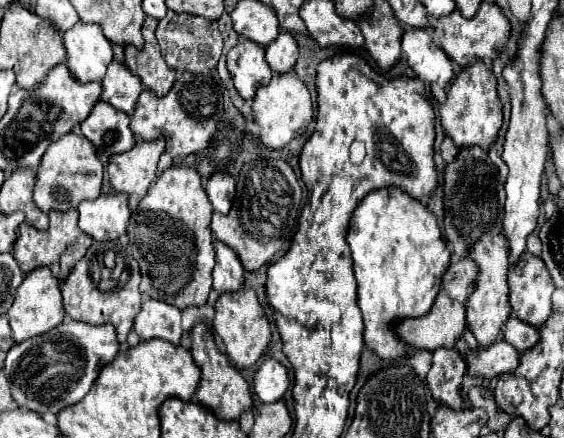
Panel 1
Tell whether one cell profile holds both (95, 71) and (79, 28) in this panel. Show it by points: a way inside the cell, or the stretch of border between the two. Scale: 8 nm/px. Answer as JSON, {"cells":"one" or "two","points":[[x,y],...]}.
{"cells":"one","points":[[89,50]]}

